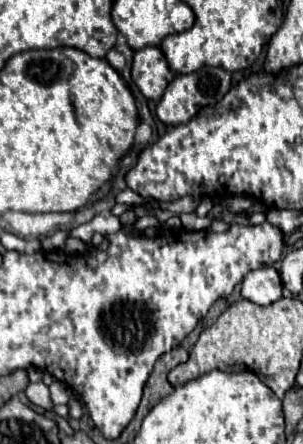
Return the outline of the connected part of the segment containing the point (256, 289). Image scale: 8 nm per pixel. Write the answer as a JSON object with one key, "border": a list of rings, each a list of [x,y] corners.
{"border":[[[261,267],[243,279],[241,295],[257,305],[271,305],[281,299],[283,283],[275,267]]]}

